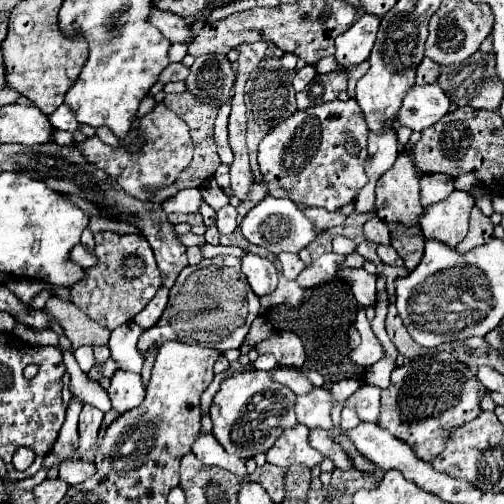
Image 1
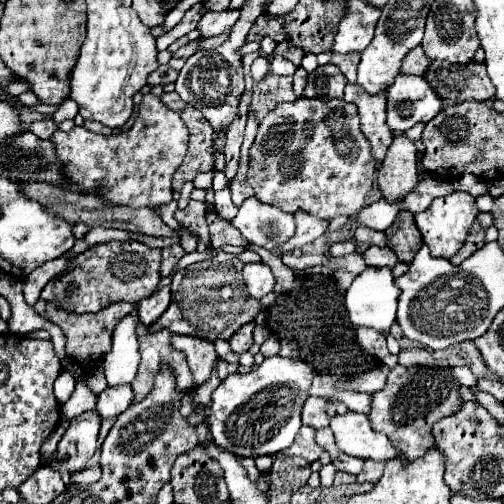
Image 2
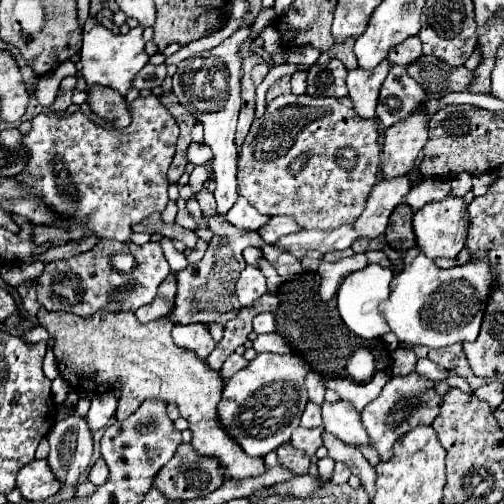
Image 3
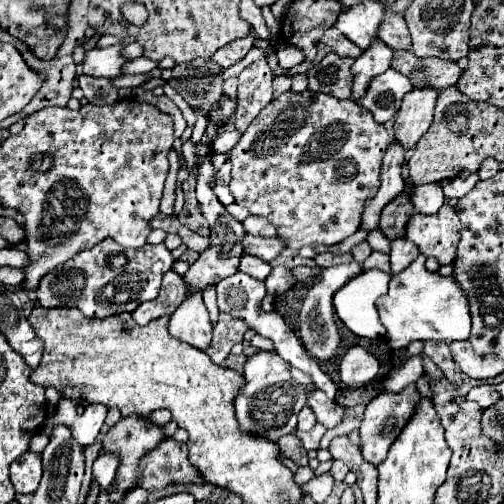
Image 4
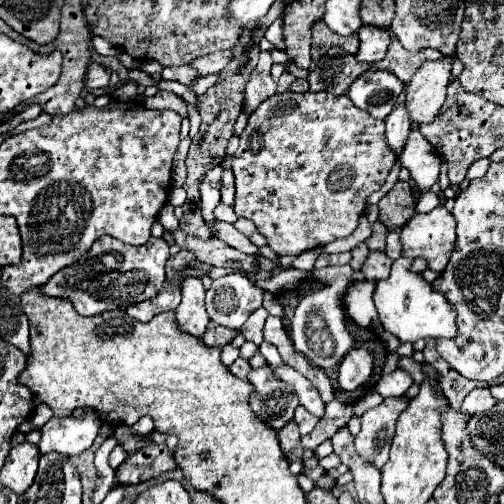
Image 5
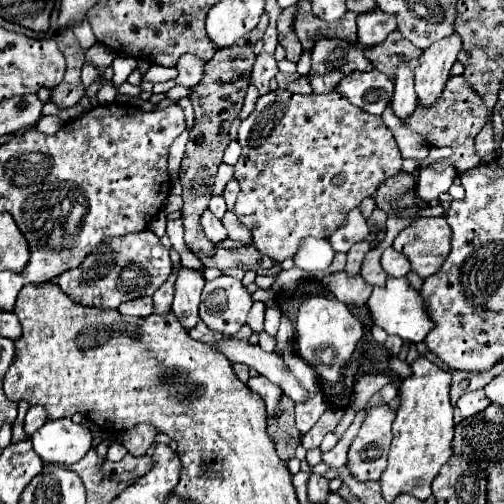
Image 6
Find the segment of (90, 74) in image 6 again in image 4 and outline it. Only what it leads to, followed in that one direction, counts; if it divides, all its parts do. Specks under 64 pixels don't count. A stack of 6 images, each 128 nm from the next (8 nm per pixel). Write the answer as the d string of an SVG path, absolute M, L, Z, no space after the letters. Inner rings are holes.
M124 74L124 76L120 76L120 80L112 80L112 84L114 84L116 88L136 88L136 86L146 84L148 80L150 80L148 74L136 74L136 76Z

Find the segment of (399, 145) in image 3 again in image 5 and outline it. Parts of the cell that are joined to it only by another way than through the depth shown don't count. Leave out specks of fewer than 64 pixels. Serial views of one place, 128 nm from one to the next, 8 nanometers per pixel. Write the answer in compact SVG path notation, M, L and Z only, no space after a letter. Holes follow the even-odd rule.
M452 58L430 60L420 66L420 72L406 86L406 108L412 124L428 124L438 114L442 102L446 100L446 86L450 82ZM448 60L448 64L444 64Z

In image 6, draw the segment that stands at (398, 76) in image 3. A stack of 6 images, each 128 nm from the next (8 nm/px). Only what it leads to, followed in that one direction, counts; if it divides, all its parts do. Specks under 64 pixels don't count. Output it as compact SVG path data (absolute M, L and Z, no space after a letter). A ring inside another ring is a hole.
M376 70L352 72L338 84L336 90L348 96L348 100L364 112L382 116L386 106L392 102L394 80Z

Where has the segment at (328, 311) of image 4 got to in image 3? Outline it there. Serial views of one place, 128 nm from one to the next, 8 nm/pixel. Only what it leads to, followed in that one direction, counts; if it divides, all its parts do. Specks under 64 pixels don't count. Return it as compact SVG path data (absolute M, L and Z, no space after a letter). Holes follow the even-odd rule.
M354 254L352 258L342 258L338 262L320 262L318 274L322 276L322 286L320 286L320 300L328 302L342 280L356 270L362 270L366 266L366 254Z

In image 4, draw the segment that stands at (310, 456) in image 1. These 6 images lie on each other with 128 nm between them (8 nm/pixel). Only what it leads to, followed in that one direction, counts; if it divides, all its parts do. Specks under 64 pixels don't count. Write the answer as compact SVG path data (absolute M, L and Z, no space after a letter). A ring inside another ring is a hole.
M316 424L310 432L296 432L296 436L302 440L306 450L318 450L318 444L320 444L320 438L324 436L324 432L326 432L326 428L322 424Z

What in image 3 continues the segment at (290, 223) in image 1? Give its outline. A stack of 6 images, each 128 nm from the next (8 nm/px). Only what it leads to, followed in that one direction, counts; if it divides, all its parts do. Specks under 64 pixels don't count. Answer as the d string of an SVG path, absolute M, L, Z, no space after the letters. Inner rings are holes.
M238 198L238 202L234 204L234 208L226 214L228 220L240 228L240 230L250 230L250 232L258 232L262 226L266 226L270 222L270 216L260 214L254 206L250 206L250 202L246 198Z

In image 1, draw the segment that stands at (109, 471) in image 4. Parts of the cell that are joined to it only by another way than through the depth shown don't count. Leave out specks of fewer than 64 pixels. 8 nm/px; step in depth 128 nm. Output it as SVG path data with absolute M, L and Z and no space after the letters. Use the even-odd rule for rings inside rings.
M74 458L74 460L64 460L58 466L58 478L68 482L70 486L76 486L84 480L88 480L96 472L96 466L86 460L86 458Z

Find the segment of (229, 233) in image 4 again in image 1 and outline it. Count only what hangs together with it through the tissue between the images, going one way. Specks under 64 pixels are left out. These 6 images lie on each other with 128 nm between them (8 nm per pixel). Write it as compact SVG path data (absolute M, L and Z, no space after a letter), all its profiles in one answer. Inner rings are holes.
M214 256L204 266L180 272L176 284L170 290L168 306L158 320L156 328L150 328L140 336L138 350L146 354L150 348L160 348L168 340L198 344L226 352L240 348L250 324L260 314L260 298L250 290L246 276L240 270L240 258L236 256Z

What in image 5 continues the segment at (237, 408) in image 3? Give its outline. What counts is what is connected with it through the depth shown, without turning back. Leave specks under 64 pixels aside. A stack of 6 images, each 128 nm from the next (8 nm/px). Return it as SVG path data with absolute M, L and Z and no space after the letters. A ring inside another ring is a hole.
M268 366L250 370L248 380L254 386L254 392L250 394L252 412L266 426L282 430L294 418L294 410L300 404L294 390L276 378Z

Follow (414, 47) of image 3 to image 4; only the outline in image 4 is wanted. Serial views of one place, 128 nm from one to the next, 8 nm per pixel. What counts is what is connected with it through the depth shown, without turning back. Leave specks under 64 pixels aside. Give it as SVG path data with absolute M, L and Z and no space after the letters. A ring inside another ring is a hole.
M384 16L384 28L380 28L380 40L392 50L410 50L412 38L402 16Z

